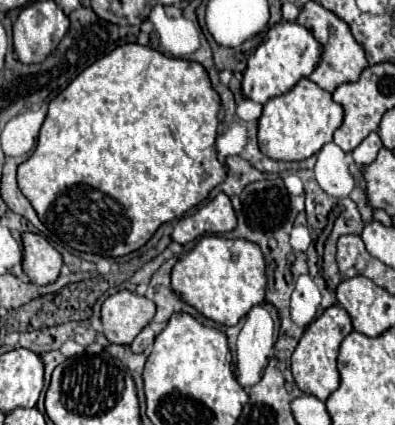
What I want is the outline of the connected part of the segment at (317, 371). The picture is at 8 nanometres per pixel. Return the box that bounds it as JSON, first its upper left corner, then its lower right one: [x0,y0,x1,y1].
[291,305,353,401]

